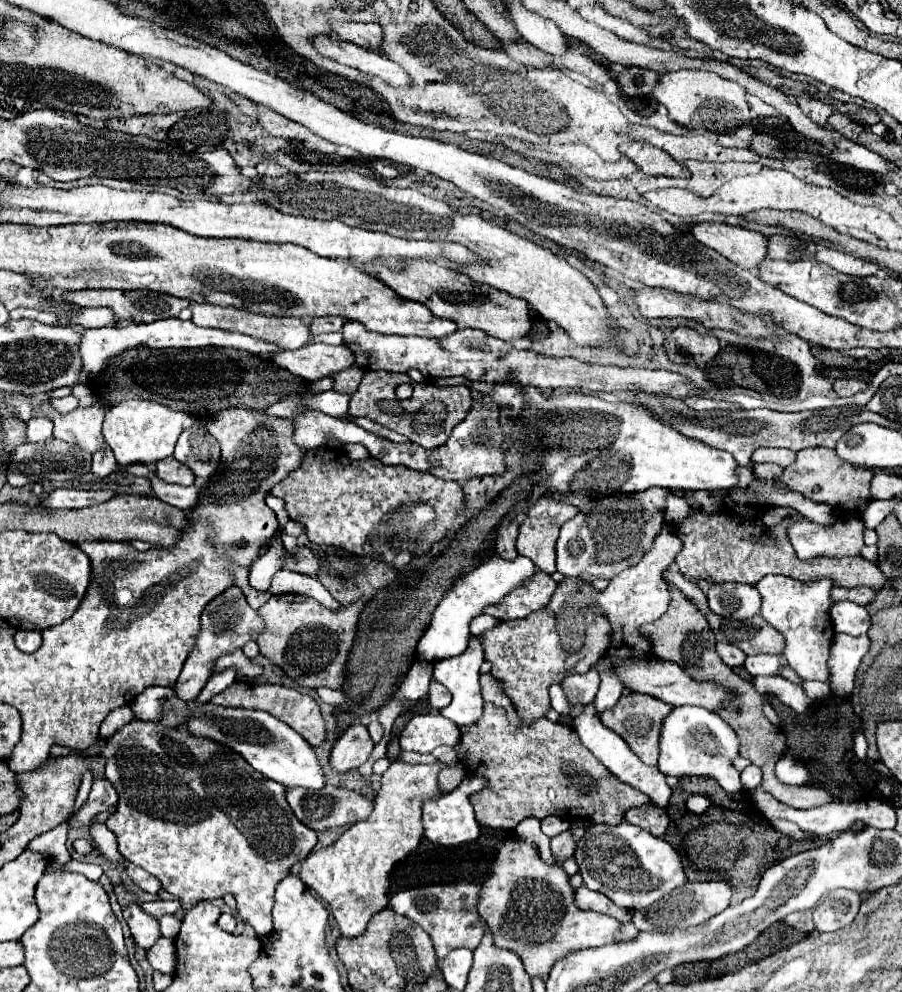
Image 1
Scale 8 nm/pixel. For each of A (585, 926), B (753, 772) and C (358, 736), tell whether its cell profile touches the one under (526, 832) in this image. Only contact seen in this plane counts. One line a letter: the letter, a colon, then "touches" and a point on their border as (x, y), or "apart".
A: touches (537, 849)
B: apart
C: apart

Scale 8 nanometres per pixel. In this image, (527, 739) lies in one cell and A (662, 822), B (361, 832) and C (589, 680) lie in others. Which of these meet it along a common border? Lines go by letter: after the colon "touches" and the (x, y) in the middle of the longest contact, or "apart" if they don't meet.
A: touches (635, 807)
B: touches (465, 756)
C: apart

